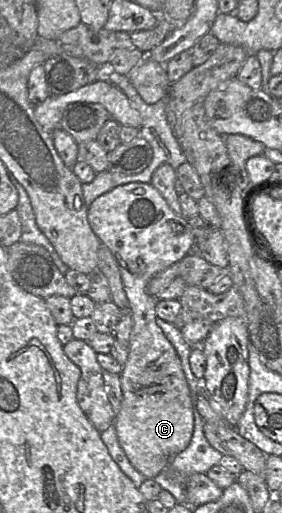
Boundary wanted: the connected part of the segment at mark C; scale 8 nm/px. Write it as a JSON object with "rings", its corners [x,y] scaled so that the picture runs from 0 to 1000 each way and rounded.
{"rings":[[[461,355],[348,382],[312,402],[309,427],[326,450],[411,507],[472,622],[454,698],[422,729],[433,786],[401,828],[422,865],[465,906],[518,934],[543,934],[621,887],[667,871],[688,838],[688,778],[613,673],[553,632],[557,583],[525,571],[521,556],[546,536],[681,491],[684,454],[660,427],[628,419],[532,357]]]}

